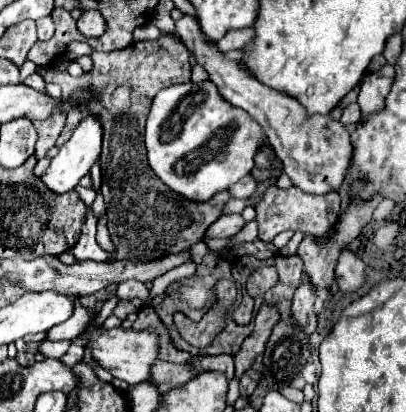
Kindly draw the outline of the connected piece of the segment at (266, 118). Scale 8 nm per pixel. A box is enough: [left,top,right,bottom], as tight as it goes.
[176,16,354,196]

